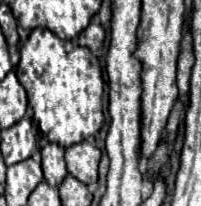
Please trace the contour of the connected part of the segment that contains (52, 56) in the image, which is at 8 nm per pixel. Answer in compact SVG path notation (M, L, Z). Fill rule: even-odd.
M35 28L21 48L17 78L27 90L33 124L49 142L69 148L71 144L95 136L105 124L101 102L105 84L99 60L89 48L71 40L61 40L47 28Z

